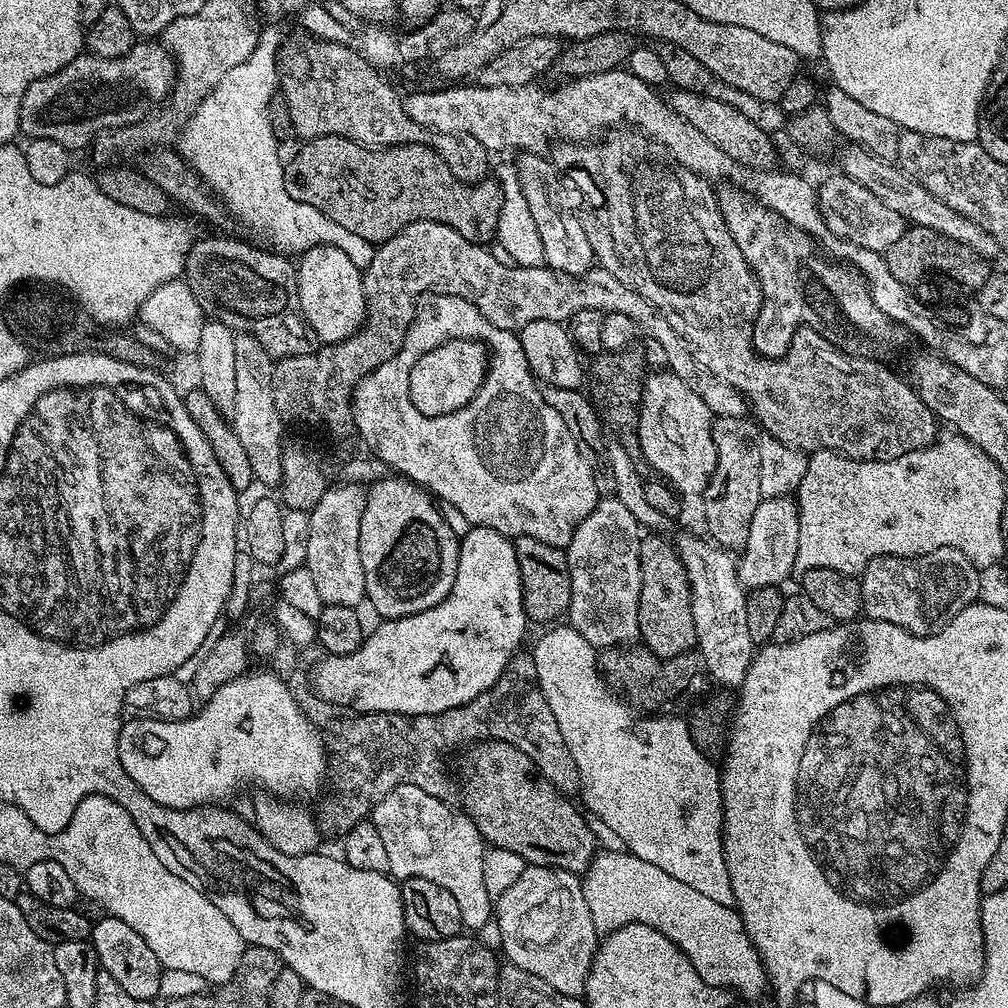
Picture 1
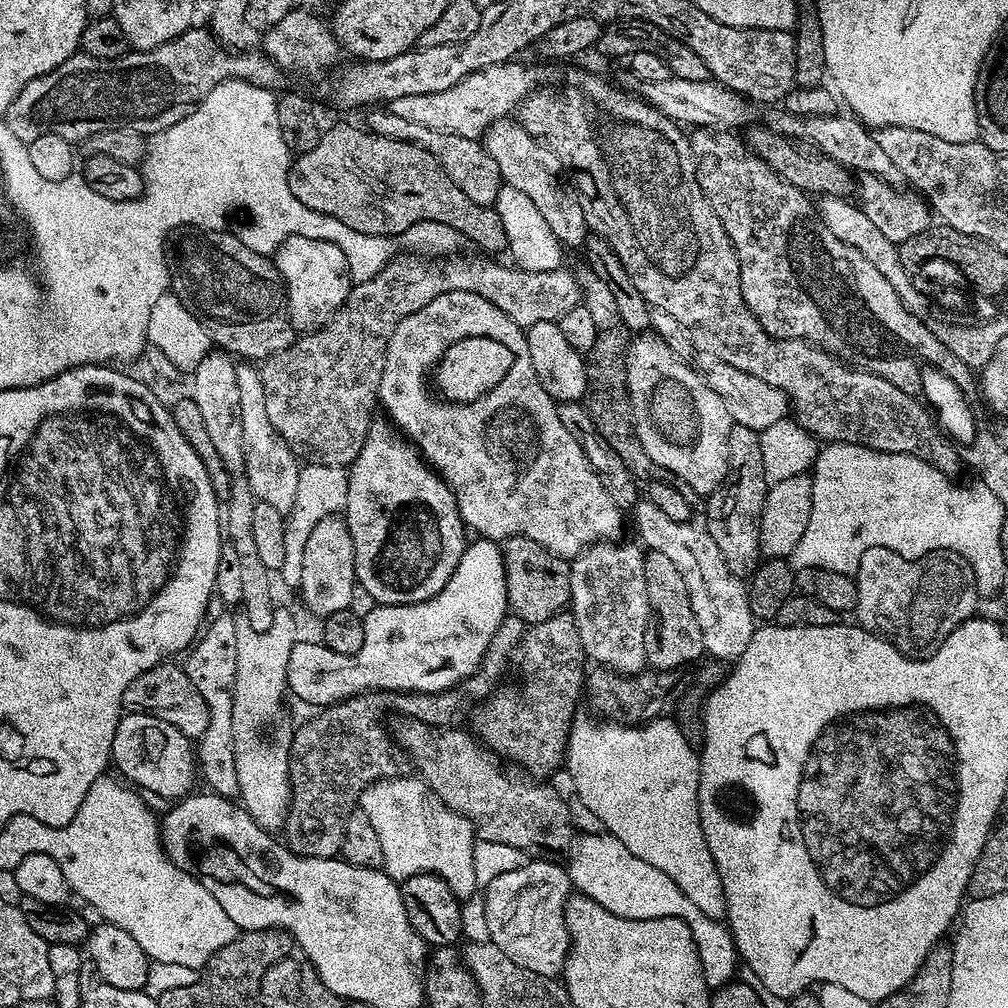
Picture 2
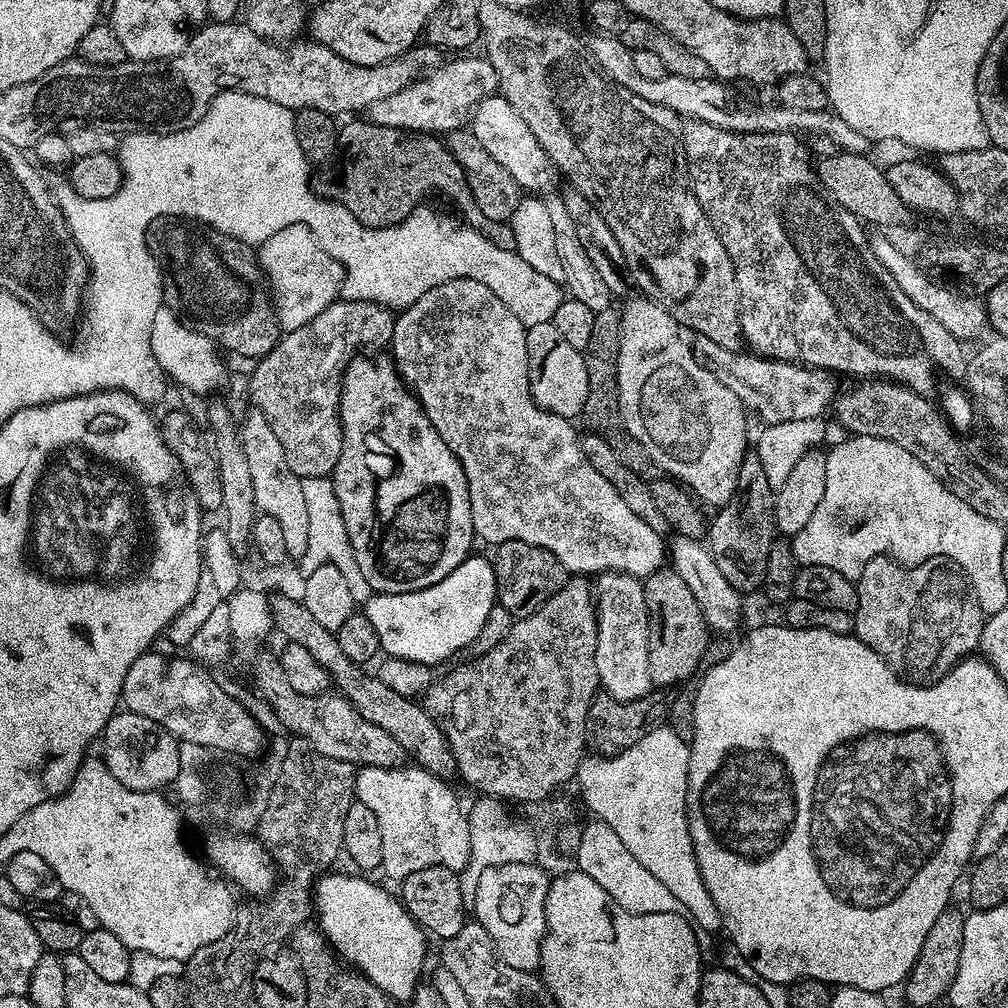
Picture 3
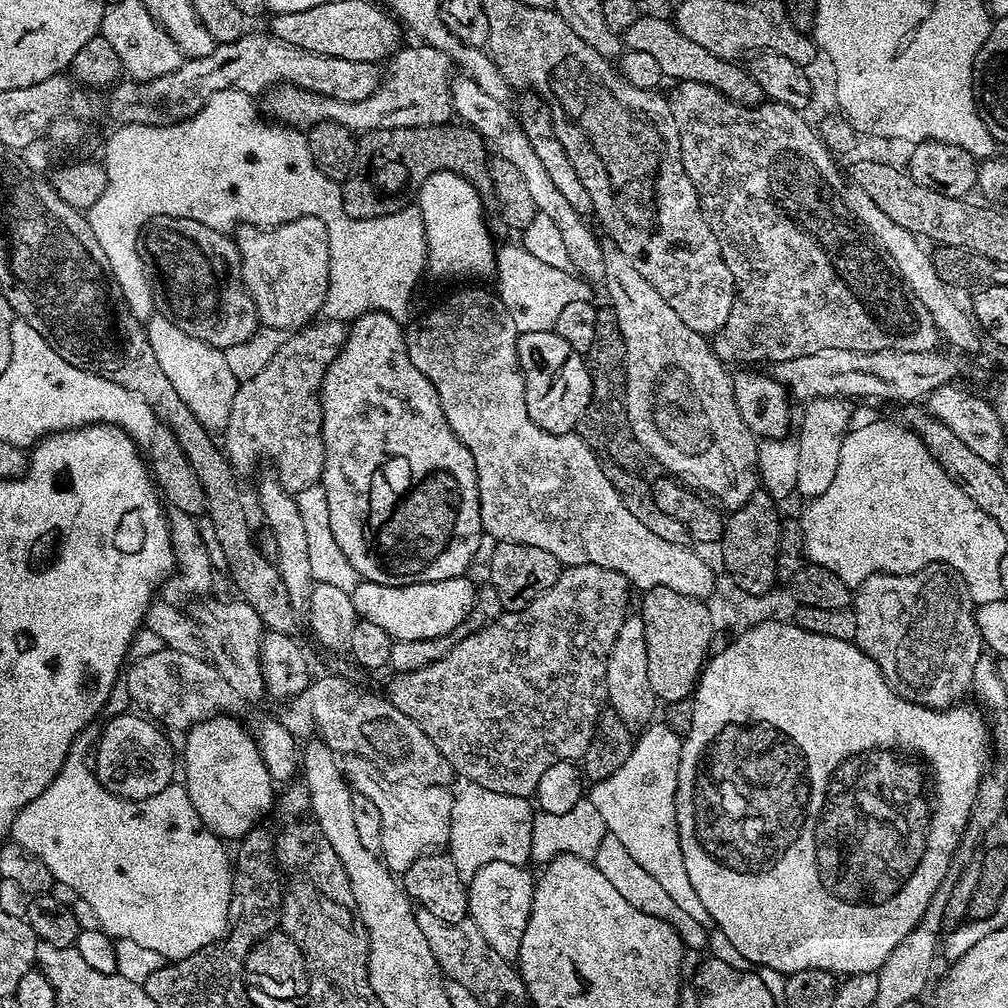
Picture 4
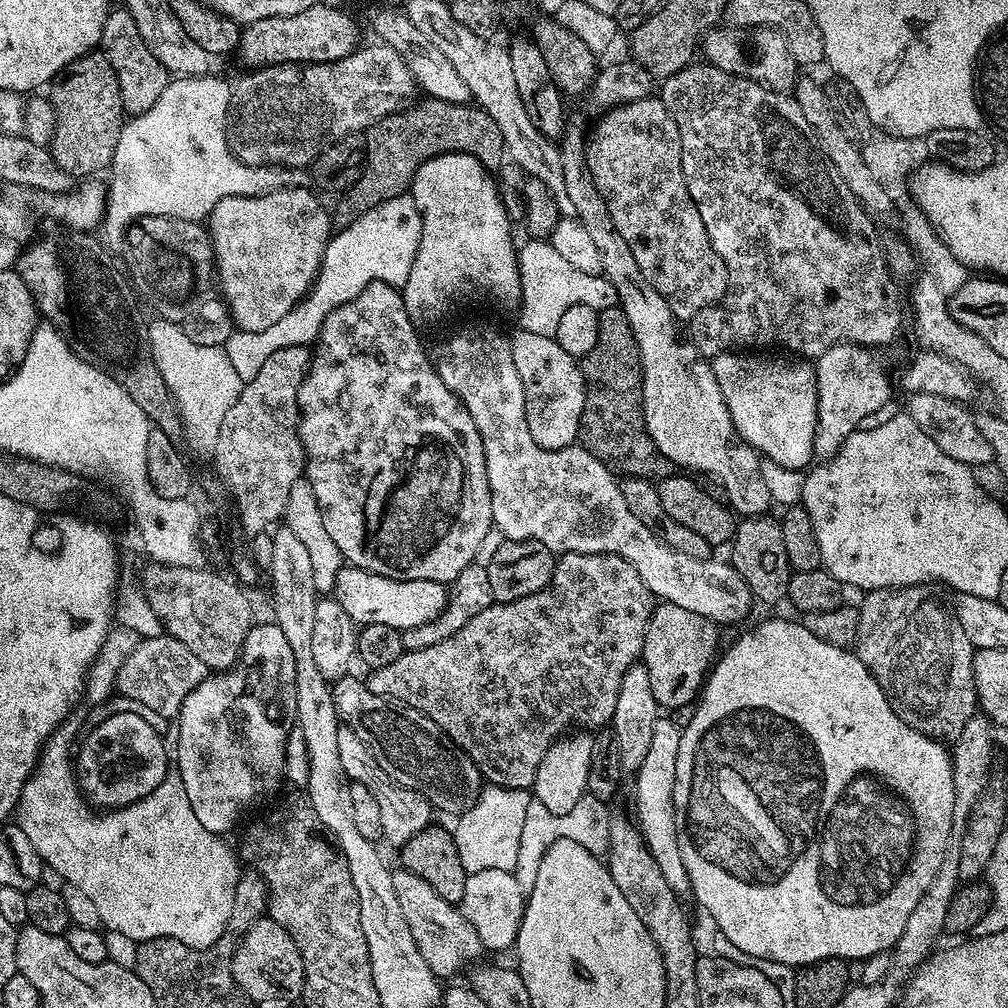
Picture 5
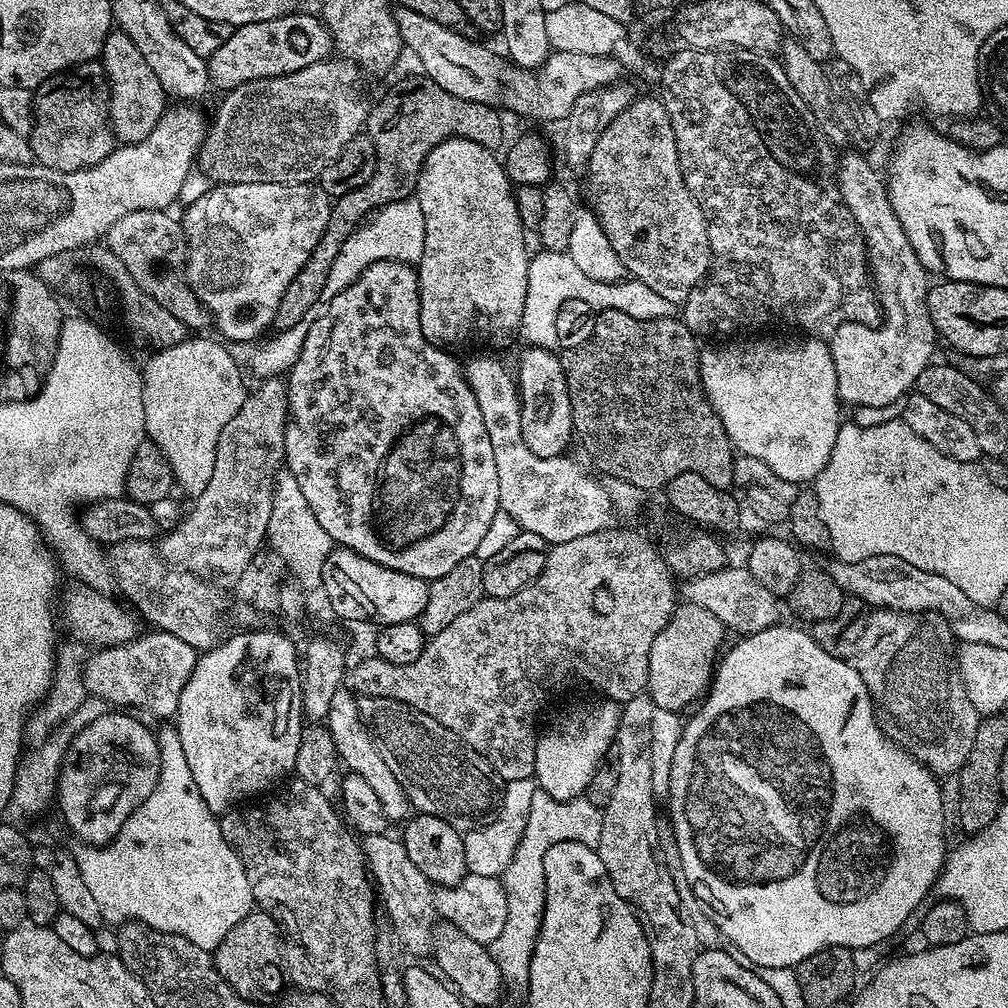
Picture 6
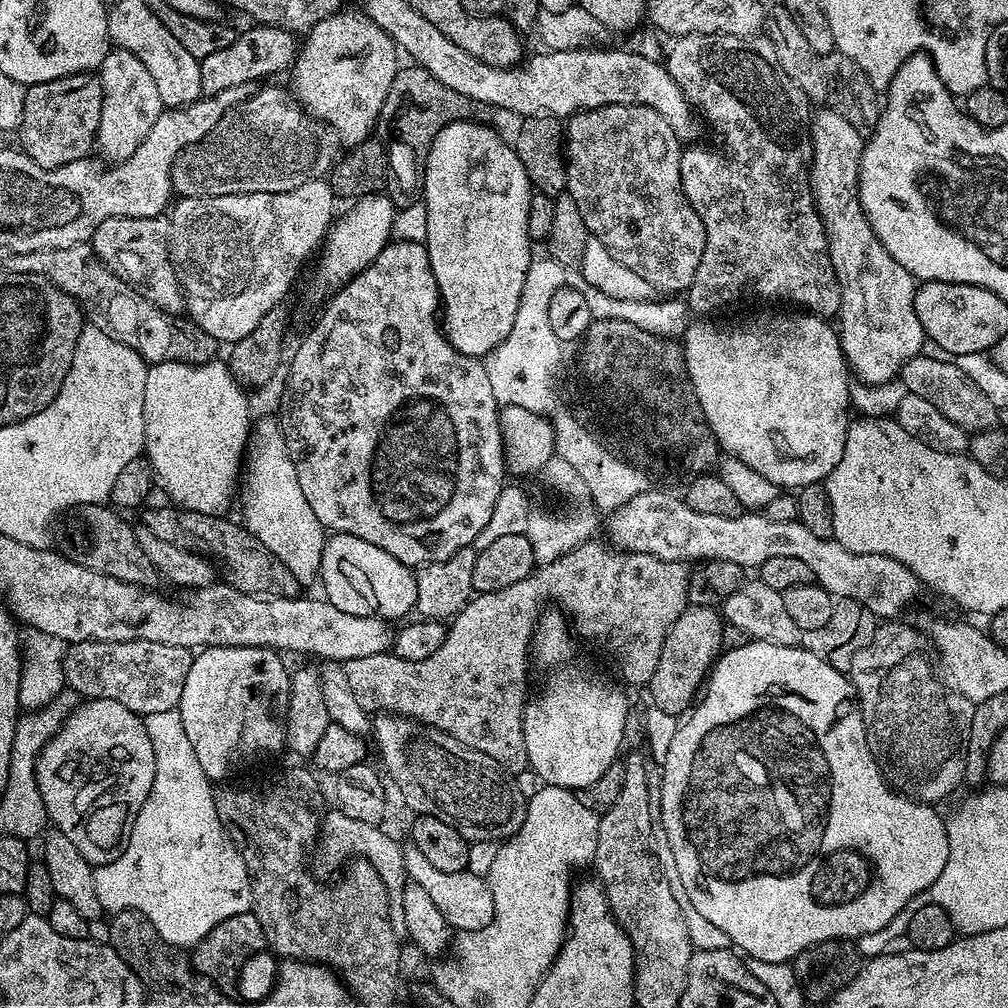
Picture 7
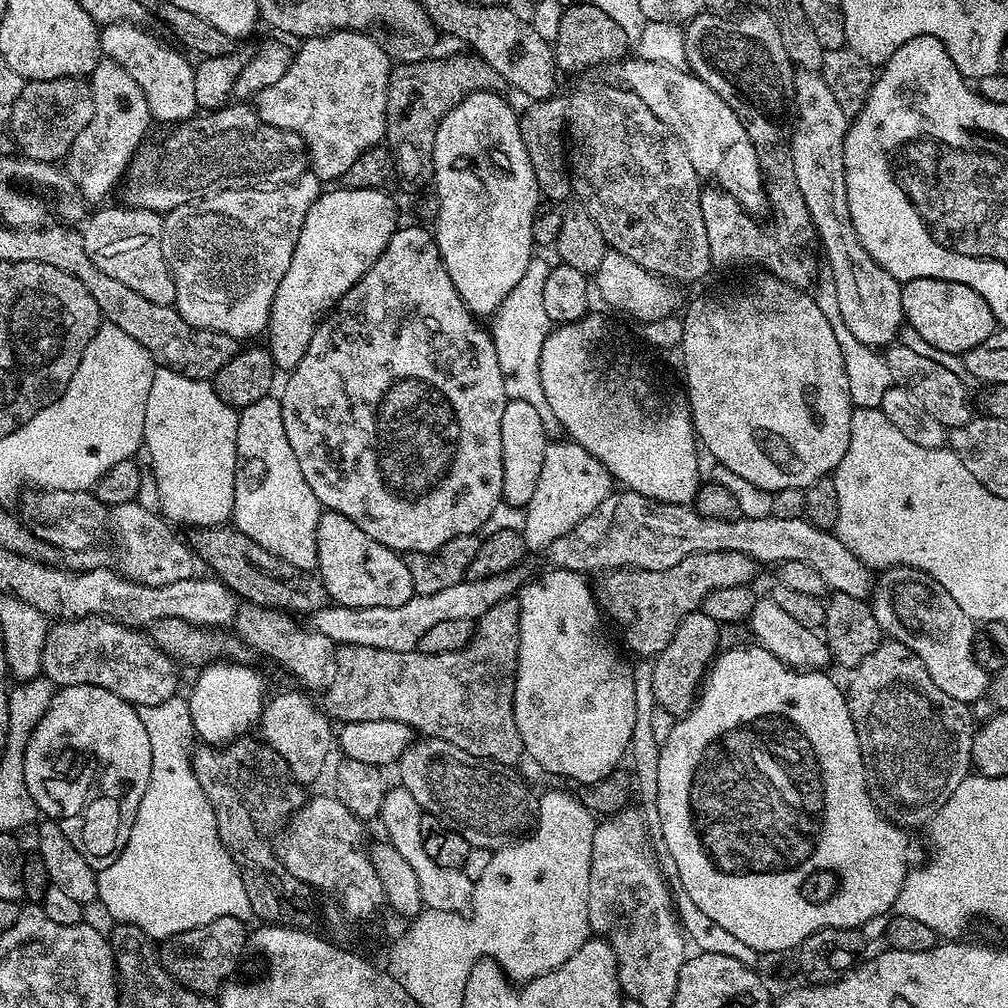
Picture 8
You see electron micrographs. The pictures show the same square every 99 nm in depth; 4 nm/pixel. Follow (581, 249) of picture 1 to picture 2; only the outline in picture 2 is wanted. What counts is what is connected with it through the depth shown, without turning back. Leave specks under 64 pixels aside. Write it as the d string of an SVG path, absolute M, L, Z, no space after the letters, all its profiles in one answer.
M512 118L494 122L484 133L482 143L498 164L503 183L514 186L514 190L526 194L526 198L534 202L534 207L542 213L542 218L546 218L550 230L554 230L554 238L558 238L565 249L579 249L585 243L590 229L584 220L584 211L577 193L571 187L564 188L565 177L556 155Z

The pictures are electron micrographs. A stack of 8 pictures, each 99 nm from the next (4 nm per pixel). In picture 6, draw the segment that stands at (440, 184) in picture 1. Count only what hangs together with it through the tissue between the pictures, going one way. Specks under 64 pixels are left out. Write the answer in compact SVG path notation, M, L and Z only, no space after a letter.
M423 74L402 81L397 88L390 89L377 104L373 103L366 121L366 135L374 142L376 151L374 178L370 178L366 186L350 190L350 194L342 194L332 200L326 230L322 238L318 238L318 246L314 246L306 266L302 266L302 270L294 274L294 282L286 286L286 294L282 294L282 302L278 302L278 310L272 319L272 328L289 328L313 315L312 307L322 301L322 289L326 287L326 278L330 275L342 242L346 242L348 235L355 232L377 208L415 193L422 166L434 146L446 142L451 136L461 136L487 148L499 149L504 124L496 112L499 111L493 105L470 102L442 90L442 86Z

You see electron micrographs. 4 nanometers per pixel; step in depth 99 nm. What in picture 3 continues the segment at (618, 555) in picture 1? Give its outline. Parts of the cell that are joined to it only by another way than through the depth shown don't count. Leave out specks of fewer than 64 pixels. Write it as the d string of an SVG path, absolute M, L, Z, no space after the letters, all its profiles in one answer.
M601 572L594 580L596 602L596 665L601 689L616 700L637 700L653 691L648 649L648 611L641 577Z

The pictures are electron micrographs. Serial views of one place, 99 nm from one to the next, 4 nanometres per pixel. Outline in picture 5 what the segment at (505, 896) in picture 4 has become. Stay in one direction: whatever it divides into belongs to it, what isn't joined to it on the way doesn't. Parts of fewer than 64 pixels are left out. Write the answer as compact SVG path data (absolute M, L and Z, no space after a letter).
M478 870L466 878L466 894L459 902L460 913L474 926L481 949L504 952L516 943L516 935L524 917L526 894L518 890L518 882L513 873L506 870Z

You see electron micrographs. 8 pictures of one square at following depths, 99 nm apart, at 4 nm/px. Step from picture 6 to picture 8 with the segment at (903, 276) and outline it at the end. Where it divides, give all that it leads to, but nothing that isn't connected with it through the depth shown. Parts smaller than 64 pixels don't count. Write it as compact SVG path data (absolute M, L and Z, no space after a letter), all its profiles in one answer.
M797 71L794 75L794 94L794 178L798 178L798 190L802 190L806 210L810 210L823 257L825 254L828 258L828 268L832 271L830 284L837 292L842 320L866 346L875 350L887 349L899 337L905 323L902 284L882 270L874 258L870 258L850 218L844 177L844 143L850 117L844 113L842 106L838 106L838 102L834 102L834 94L830 94L830 86L826 86L819 71Z

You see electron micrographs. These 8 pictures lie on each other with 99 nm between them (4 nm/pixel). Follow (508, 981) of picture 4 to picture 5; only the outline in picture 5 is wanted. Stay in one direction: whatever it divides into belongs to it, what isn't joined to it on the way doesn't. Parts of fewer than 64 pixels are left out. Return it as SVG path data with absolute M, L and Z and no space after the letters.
M403 866L393 871L392 885L398 898L398 906L402 906L402 918L406 918L410 934L414 934L414 946L418 946L418 954L422 954L426 966L430 966L437 978L452 976L463 964L471 965L481 959L482 949L478 934L474 934L474 926L466 922L457 905L438 898L438 894L434 894L434 886L430 886L425 880L418 878L418 874L409 872Z

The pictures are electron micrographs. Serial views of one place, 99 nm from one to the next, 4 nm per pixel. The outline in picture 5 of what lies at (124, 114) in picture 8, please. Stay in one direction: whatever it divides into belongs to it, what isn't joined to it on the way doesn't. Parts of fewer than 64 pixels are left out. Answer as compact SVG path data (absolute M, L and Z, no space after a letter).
M127 10L109 11L99 47L116 71L125 113L139 114L150 110L150 106L154 106L154 102L162 98L162 90L166 90L170 73L162 66L162 62L158 62L158 58L154 58L154 54L138 34L138 26Z

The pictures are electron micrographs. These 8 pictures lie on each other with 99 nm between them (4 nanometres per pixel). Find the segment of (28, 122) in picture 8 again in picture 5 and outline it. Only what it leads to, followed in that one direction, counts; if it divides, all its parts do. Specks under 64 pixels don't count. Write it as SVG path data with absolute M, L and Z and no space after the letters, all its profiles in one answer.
M93 50L79 56L73 64L51 81L50 99L56 109L59 128L52 139L50 151L54 162L73 178L92 178L95 172L109 167L114 158L114 146L118 146L118 134L126 123L122 106L122 94L114 66L103 51Z

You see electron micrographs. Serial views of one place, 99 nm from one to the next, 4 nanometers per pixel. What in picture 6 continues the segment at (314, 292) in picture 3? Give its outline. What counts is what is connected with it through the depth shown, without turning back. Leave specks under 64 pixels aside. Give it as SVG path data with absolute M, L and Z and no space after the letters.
M278 182L216 184L209 187L202 198L183 209L188 284L203 302L204 309L212 316L214 328L221 332L219 335L225 341L252 342L272 328L278 302L282 302L286 286L294 282L294 274L306 266L314 246L318 246L318 238L322 238L326 230L331 209L332 200L315 183Z

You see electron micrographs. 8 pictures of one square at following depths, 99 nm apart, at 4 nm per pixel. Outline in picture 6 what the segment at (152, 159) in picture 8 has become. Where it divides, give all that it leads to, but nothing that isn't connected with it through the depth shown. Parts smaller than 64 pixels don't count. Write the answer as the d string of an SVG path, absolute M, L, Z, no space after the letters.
M332 58L327 62L306 66L294 74L271 76L270 78L262 78L254 82L246 82L242 86L232 89L230 92L223 93L222 99L224 101L216 108L216 117L212 120L212 128L210 124L202 140L202 160L204 156L205 168L203 168L203 171L206 173L209 181L216 184L241 184L242 182L310 184L319 181L322 170L326 170L326 166L330 166L330 162L334 162L334 158L338 158L338 154L342 154L342 146L346 146L346 142L350 142L350 138L361 135L362 129L365 127L370 111L370 104L369 101L364 101L364 92L356 85L360 80L360 76L362 77L361 69L353 64L351 60Z

